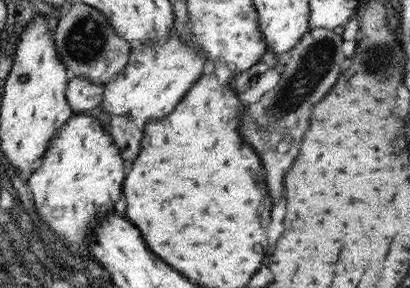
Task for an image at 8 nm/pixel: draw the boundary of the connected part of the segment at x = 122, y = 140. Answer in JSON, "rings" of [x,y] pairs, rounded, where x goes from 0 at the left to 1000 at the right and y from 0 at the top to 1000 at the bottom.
{"rings":[[[276,403],[268,451],[317,590],[317,569],[332,563],[332,542],[341,528],[341,486],[346,486],[341,438],[322,403]]]}

